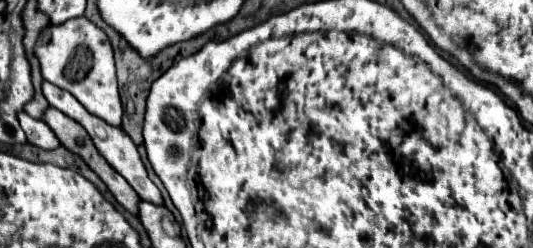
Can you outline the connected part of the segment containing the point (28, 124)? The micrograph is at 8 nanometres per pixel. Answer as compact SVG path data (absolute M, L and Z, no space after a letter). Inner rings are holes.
M18 111L18 121L20 121L20 127L26 133L28 143L32 143L32 145L36 145L40 149L56 149L60 145L60 141L50 131L50 127L46 127L44 121L34 119L34 117L26 115L24 111Z

